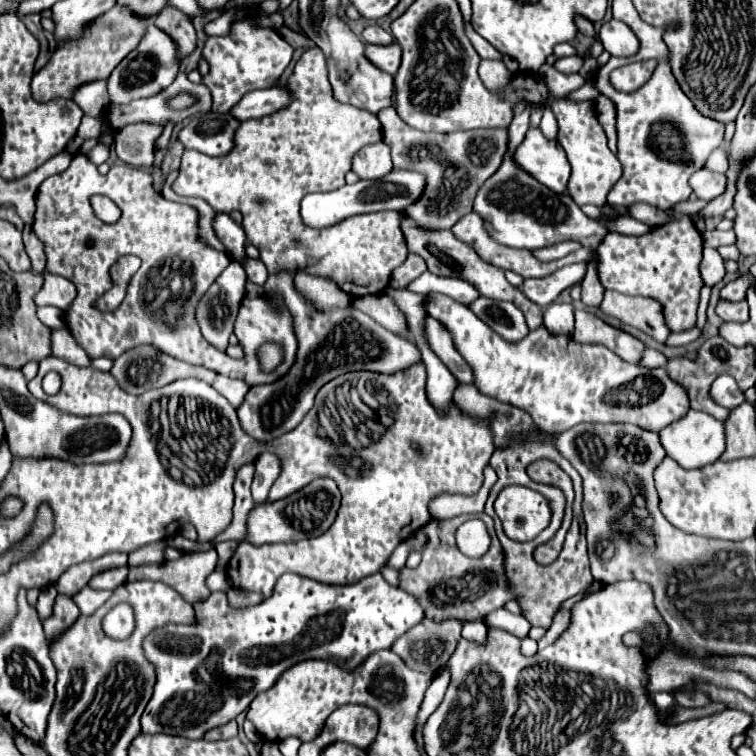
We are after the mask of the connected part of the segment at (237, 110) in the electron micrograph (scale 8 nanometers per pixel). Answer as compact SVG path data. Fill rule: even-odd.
M271 87L265 91L253 91L253 93L245 95L229 113L239 123L243 123L247 119L271 115L273 111L279 111L287 103L289 103L289 97L287 97L285 89L283 87Z

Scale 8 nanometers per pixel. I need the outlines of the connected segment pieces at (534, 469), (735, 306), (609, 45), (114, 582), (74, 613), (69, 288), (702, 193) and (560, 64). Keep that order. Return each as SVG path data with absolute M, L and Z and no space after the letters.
M541 459L541 461L535 461L527 467L529 471L529 477L533 481L541 481L541 483L553 483L557 487L561 487L565 493L573 493L573 483L571 483L571 477L553 461L549 459Z
M719 299L715 313L723 321L747 321L749 319L747 303L733 303L733 301L725 301L725 299Z
M615 19L603 23L599 39L605 51L609 51L615 57L631 57L639 51L639 39L635 37L635 33L625 23Z
M128 565L97 573L89 581L89 587L91 589L116 588L126 581L128 573Z
M57 595L53 615L43 623L45 637L49 643L53 643L59 635L63 635L75 621L79 619L79 609L67 595Z
M47 273L43 277L45 277L45 283L33 297L35 305L53 305L53 307L59 307L59 309L67 309L69 303L77 295L75 283L69 281L67 277L53 275L53 273Z
M709 169L697 171L689 179L689 183L691 183L695 195L703 201L713 201L715 197L719 197L727 191L727 177L723 173L713 173Z
M571 55L571 57L563 57L555 61L555 69L561 73L575 73L583 67L583 59L579 55Z

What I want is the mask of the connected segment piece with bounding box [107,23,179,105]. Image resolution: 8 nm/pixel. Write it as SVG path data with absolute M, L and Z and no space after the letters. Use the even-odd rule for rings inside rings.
M151 23L147 27L147 33L143 35L141 43L137 45L137 49L131 51L107 79L109 101L121 105L121 103L129 103L133 99L153 97L173 83L173 79L177 77L177 69L179 69L179 63L177 63L177 53L175 53L173 41Z

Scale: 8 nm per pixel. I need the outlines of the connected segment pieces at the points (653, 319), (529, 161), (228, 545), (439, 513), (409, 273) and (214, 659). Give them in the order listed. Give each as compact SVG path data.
M605 291L601 311L645 331L647 335L661 343L665 343L671 333L665 325L663 305L649 297L629 297L617 291Z
M529 129L525 135L525 143L517 149L517 163L525 167L539 183L549 187L551 191L565 193L569 181L569 161L565 151L557 141L549 141L543 137L539 129Z
M225 541L225 543L219 543L219 545L215 547L215 549L217 549L217 553L219 553L219 561L217 561L215 571L221 571L221 569L227 565L227 561L229 561L229 559L231 559L231 555L235 553L237 545L239 545L239 541Z
M487 465L483 475L485 475L485 479L483 479L483 485L477 493L473 493L473 495L461 495L461 493L445 493L443 495L441 493L441 495L437 495L429 501L429 513L437 519L447 519L447 517L461 515L461 513L479 513L479 511L483 511L483 505L489 497L489 491L495 485L493 467Z
M409 253L407 259L403 261L403 265L393 271L393 275L391 275L391 287L403 289L403 287L407 287L409 281L417 279L425 271L427 271L425 259L421 259L421 255L417 255L417 253Z
M285 573L279 577L271 597L243 609L233 609L225 593L211 593L205 603L195 607L195 623L167 623L143 639L143 651L155 667L157 683L151 703L143 713L141 727L145 733L171 733L201 739L205 731L225 725L241 711L247 711L257 693L271 689L295 663L305 659L329 659L347 671L355 671L371 653L389 649L421 619L423 611L413 595L389 585L381 573L369 575L353 585L325 585L307 577Z

